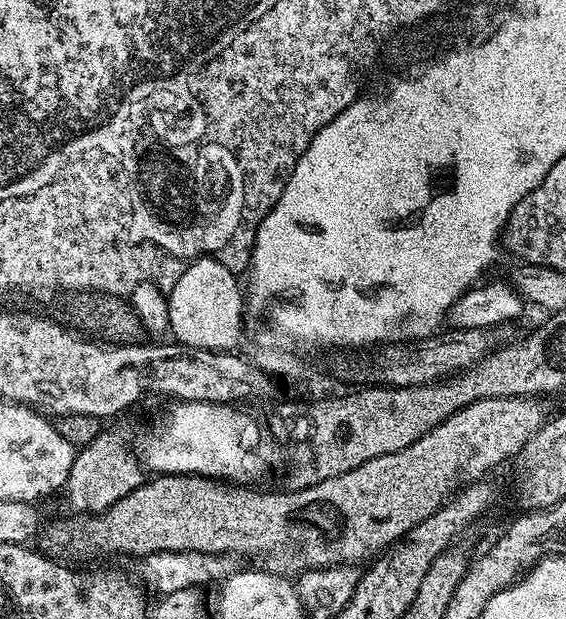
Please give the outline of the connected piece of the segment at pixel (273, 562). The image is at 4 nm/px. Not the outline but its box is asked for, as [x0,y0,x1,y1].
[42,395,545,577]

